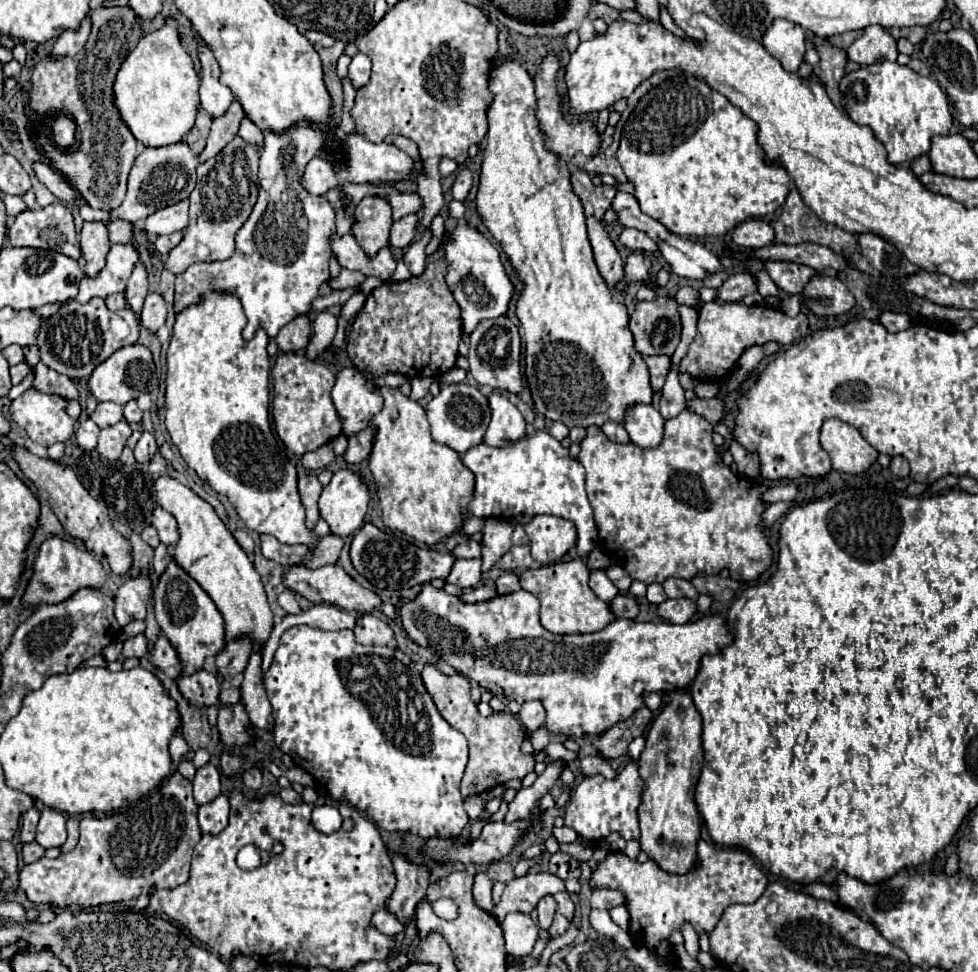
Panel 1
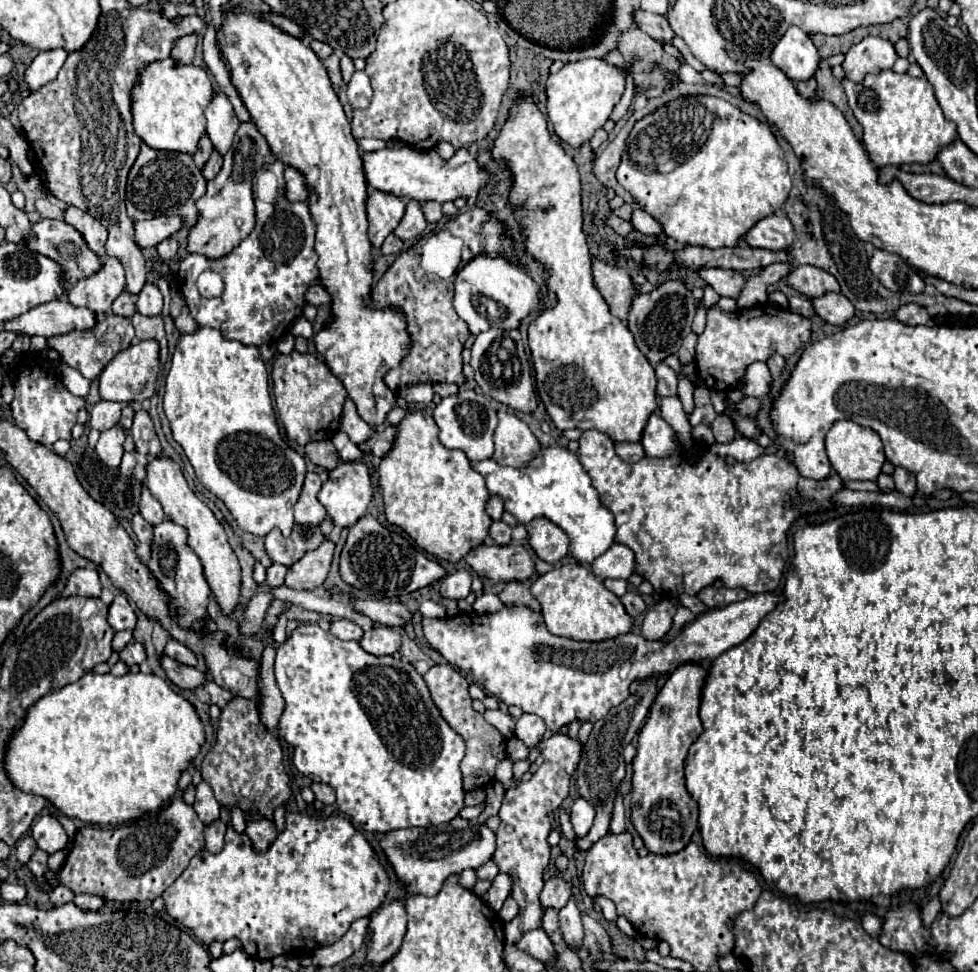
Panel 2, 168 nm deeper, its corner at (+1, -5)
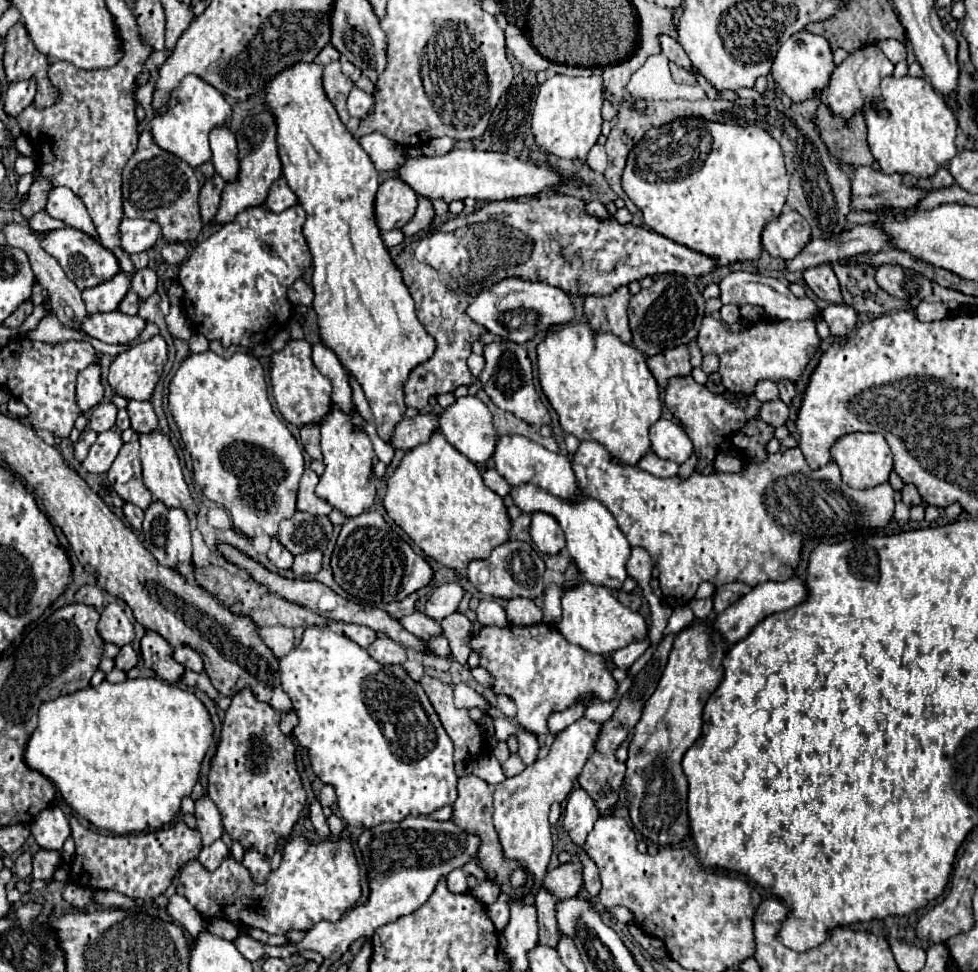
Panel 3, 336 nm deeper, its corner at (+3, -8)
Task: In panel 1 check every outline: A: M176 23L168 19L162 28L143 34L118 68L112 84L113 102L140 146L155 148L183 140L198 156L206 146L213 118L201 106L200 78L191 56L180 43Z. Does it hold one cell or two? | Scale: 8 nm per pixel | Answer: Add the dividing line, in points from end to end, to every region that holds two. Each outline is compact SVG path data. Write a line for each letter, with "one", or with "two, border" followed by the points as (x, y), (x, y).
A: two, border (200, 105), (196, 109), (194, 122), (183, 139)

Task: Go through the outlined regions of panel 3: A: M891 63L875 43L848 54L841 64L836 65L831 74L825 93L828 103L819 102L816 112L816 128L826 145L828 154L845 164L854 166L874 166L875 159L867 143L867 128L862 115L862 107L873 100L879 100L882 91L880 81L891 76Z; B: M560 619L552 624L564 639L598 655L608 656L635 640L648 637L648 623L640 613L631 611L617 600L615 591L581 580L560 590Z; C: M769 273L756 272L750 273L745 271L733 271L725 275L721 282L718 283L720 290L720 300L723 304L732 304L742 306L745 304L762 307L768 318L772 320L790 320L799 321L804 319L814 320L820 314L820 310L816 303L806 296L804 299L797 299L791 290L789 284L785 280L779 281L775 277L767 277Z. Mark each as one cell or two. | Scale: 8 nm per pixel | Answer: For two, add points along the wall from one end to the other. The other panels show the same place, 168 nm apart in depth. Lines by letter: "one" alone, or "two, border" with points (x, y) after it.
A: two, border (828, 103), (828, 106), (836, 114), (845, 118), (848, 118), (857, 111), (861, 112)
B: one
C: one

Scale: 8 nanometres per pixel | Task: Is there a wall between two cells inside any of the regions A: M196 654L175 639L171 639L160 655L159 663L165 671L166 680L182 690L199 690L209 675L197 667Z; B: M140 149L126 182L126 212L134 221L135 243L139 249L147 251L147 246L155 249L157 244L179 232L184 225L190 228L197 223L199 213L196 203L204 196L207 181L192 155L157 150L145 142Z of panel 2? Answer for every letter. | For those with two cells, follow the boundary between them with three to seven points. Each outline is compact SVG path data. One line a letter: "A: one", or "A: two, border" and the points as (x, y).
A: two, border (164, 653), (182, 663), (195, 667)
B: two, border (134, 221), (141, 218), (151, 218), (156, 214), (176, 214), (184, 224)

